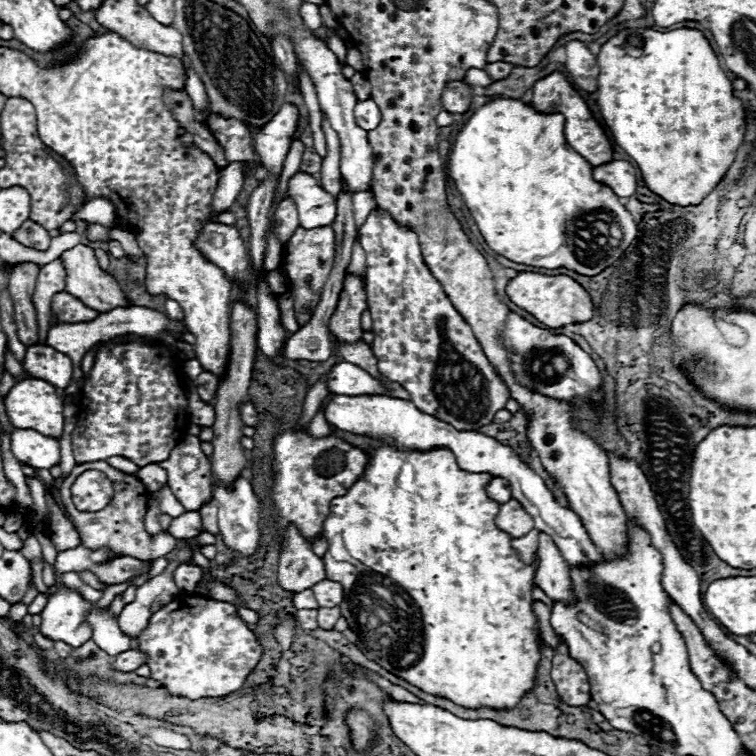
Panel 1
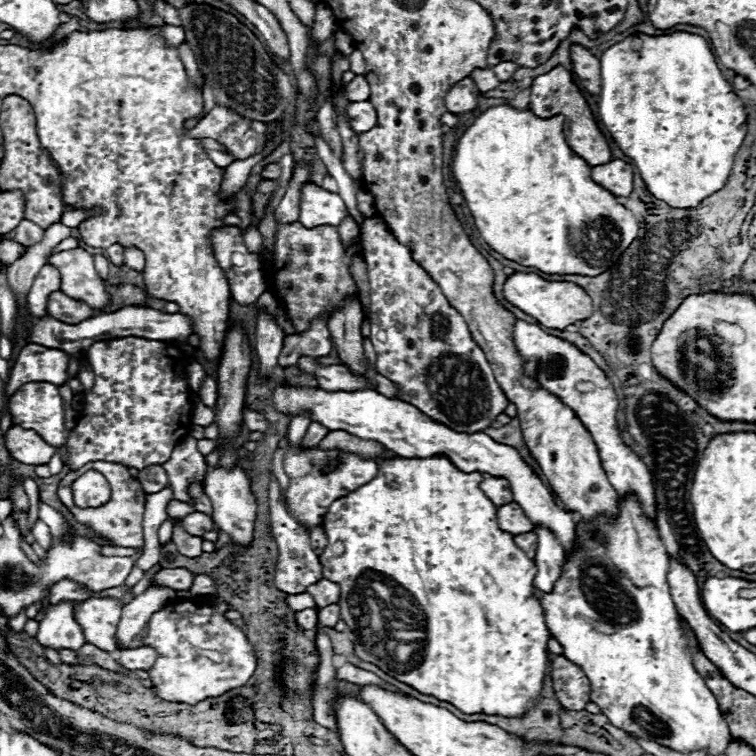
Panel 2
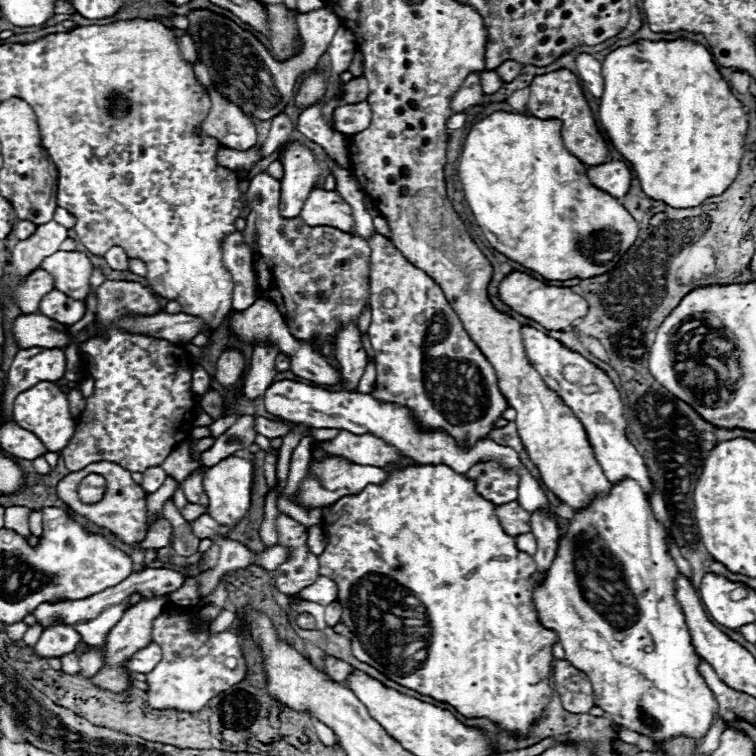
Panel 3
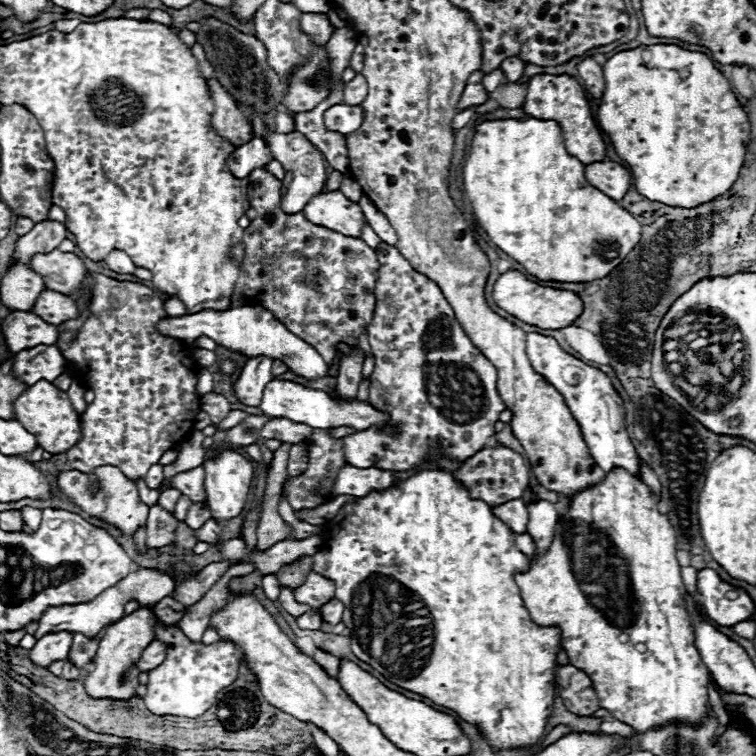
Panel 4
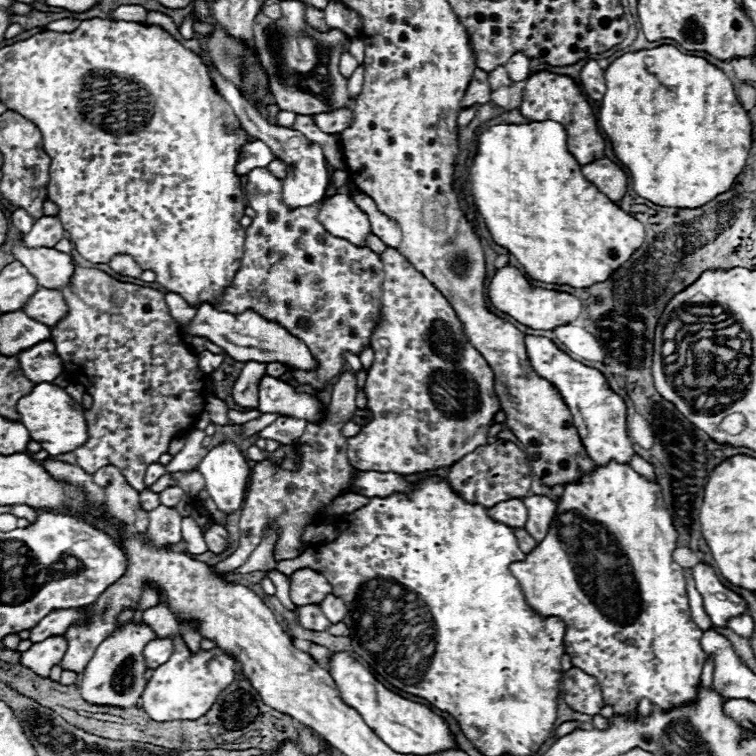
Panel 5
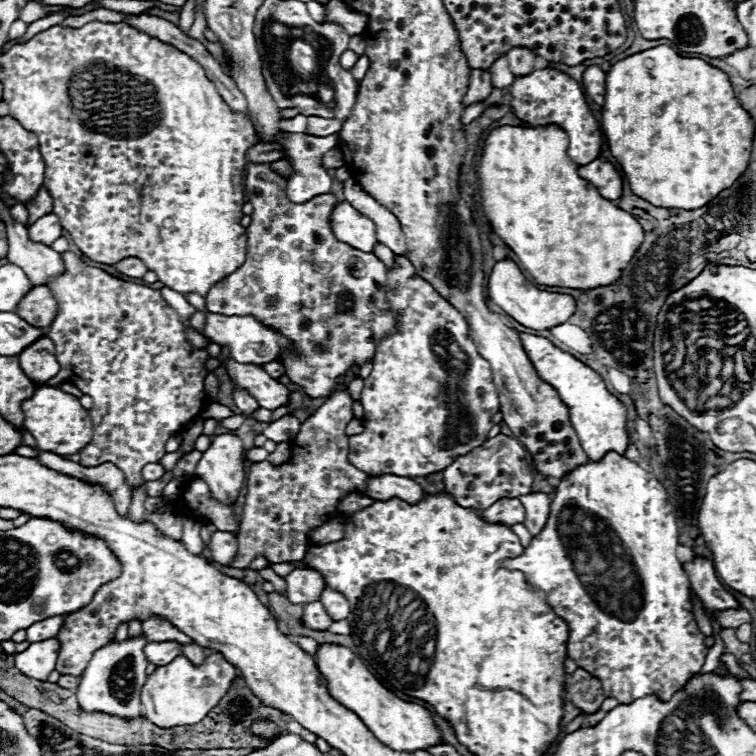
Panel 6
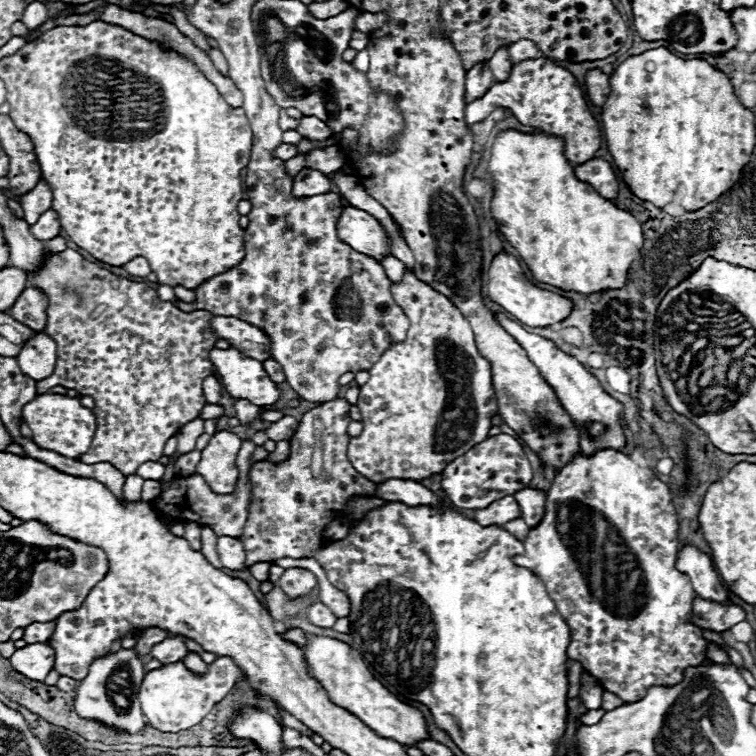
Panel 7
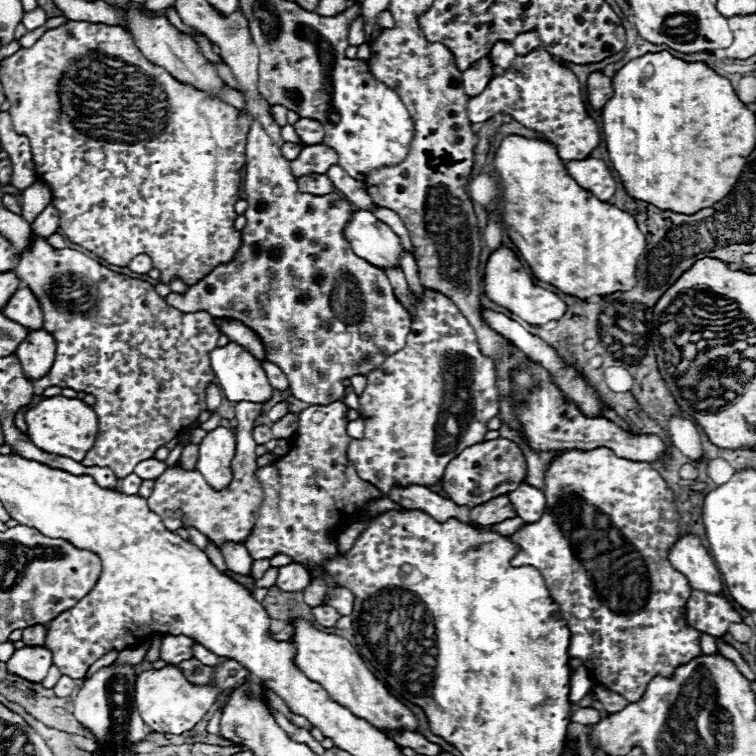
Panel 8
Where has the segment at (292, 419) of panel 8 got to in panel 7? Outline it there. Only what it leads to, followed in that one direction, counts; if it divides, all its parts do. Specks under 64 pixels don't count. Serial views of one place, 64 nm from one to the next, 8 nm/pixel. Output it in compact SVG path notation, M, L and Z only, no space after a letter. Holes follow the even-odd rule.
M282 416L278 422L272 422L266 428L266 434L270 440L280 442L280 440L290 440L294 436L296 428L298 428L298 420L294 416Z

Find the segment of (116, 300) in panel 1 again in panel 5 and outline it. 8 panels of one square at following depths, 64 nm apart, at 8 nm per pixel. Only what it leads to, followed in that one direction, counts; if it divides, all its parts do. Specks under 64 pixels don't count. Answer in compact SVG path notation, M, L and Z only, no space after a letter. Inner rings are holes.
M22 236L14 238L14 258L20 260L28 272L38 280L40 286L50 290L60 290L70 284L74 276L74 258L72 254L58 252L56 248L26 248Z

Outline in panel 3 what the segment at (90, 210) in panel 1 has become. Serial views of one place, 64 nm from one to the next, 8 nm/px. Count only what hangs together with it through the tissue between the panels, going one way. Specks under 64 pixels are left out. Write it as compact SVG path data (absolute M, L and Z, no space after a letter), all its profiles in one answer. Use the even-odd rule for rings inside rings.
M58 208L54 212L54 220L58 220L58 224L62 224L64 228L74 228L74 224L76 224L76 218L68 210L64 210L64 208Z

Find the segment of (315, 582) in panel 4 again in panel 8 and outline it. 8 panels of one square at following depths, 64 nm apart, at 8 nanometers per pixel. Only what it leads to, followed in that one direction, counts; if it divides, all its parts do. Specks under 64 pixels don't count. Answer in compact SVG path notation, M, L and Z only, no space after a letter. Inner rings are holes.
M294 562L294 564L288 564L288 566L280 568L276 586L282 588L284 592L304 592L306 586L310 584L310 580L312 580L310 572L304 566Z

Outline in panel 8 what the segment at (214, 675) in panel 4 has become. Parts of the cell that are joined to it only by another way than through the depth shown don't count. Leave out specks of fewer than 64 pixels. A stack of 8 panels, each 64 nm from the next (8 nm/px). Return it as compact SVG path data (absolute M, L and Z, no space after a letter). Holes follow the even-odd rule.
M224 660L218 662L212 668L212 680L204 686L190 684L182 670L174 664L168 664L160 670L144 670L136 678L136 704L142 720L152 732L166 732L166 734L182 734L194 728L212 708L216 702L216 696L220 696L224 690L234 688L244 678L248 678L248 670L242 668L236 660Z

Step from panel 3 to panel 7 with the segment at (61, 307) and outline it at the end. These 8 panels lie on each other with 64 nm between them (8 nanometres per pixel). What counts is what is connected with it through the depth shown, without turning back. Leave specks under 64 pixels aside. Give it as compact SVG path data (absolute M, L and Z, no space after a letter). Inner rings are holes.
M28 286L18 300L14 302L14 306L8 310L10 316L14 316L18 322L34 328L36 332L42 332L46 328L48 322L48 296L34 286Z

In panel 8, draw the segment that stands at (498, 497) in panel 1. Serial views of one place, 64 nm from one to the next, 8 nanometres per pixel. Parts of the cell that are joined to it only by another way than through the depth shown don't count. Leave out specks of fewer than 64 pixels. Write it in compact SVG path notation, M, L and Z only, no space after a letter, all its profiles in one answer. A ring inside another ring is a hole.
M508 438L486 440L486 442L466 448L462 454L458 454L446 466L446 472L442 478L442 488L446 490L448 498L454 500L454 504L474 508L478 504L492 500L494 496L502 496L502 494L518 488L528 476L526 468L528 468L526 458L522 454L522 448L516 442L512 442Z

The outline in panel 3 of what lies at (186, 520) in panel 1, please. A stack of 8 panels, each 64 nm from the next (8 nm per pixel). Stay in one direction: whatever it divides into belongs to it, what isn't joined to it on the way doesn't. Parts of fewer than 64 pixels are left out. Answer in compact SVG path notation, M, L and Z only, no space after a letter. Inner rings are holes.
M202 514L202 516L196 518L194 522L190 522L190 528L192 528L192 532L194 532L200 540L204 540L204 538L212 538L212 536L218 532L220 524L218 524L216 520L212 520L208 514Z

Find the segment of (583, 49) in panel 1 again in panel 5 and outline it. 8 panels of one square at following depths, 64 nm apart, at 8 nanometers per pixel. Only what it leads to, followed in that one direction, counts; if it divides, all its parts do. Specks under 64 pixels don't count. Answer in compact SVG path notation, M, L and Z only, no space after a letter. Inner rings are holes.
M588 60L586 66L580 70L580 84L582 90L592 98L592 100L602 100L604 92L606 92L606 84L604 84L604 70L598 66L596 60Z

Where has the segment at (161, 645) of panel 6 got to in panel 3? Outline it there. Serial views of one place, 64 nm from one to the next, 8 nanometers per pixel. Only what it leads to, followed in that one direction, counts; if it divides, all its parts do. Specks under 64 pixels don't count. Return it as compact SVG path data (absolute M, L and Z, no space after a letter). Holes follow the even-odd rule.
M148 644L146 648L142 648L142 652L136 652L128 662L126 666L132 670L132 672L142 672L142 674L148 674L156 668L156 664L160 662L160 648L156 644Z

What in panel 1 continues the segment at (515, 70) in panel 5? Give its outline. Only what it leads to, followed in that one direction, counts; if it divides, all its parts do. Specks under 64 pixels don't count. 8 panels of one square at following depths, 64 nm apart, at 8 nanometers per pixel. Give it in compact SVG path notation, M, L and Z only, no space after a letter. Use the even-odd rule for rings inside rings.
M488 62L484 70L488 72L488 76L490 76L492 80L502 80L502 78L506 78L506 76L510 74L512 68L514 68L514 66L508 64L508 62Z

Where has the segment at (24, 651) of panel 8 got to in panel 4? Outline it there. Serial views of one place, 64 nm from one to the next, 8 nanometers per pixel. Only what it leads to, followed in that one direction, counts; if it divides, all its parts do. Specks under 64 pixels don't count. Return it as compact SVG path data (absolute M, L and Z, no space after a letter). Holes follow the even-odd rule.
M68 630L44 634L30 650L30 660L38 666L50 666L54 660L64 660L72 648L74 634Z

